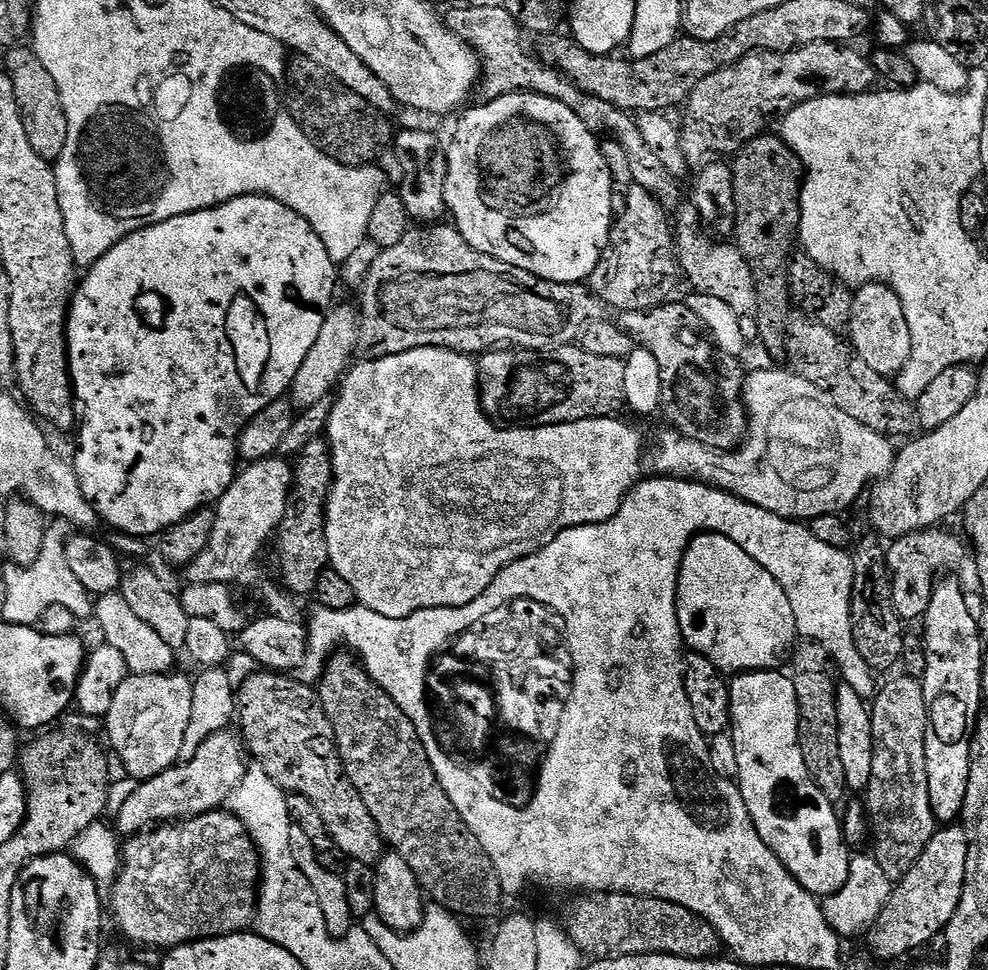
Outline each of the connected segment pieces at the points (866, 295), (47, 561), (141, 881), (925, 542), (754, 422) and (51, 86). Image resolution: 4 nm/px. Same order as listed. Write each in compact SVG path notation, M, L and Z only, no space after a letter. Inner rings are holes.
M860 284L857 289L852 297L852 309L848 311L847 339L858 358L862 358L870 370L878 370L878 374L889 378L895 377L908 361L912 349L902 302L888 284Z
M63 522L49 523L48 533L42 542L42 554L38 554L38 562L25 568L8 566L8 569L2 572L2 578L6 582L3 623L35 625L42 618L42 610L50 610L50 606L66 606L66 610L70 610L70 614L74 614L80 622L93 615L92 593L84 589L78 578L74 578L74 570L70 570L70 562L66 562L64 545L68 543L69 535L69 525Z
M227 810L207 812L201 816L192 816L188 820L178 820L170 824L159 825L147 832L138 832L127 837L122 844L122 859L120 872L116 875L116 882L110 889L112 895L112 916L120 927L120 932L132 944L145 944L148 948L164 948L171 950L180 944L192 944L196 940L209 940L215 936L229 936L231 932L243 932L253 923L256 915L258 899L258 881L260 874L260 857L258 849L244 828L244 824L237 816Z
M943 527L926 528L922 532L911 532L905 536L897 536L886 548L886 565L892 585L890 607L894 609L901 621L919 621L928 609L934 581L938 573L936 568L952 568L964 556L966 544L959 535L951 536L943 532Z
M764 368L749 376L747 373L742 384L742 399L748 419L744 445L742 440L735 450L713 450L681 432L660 432L656 445L648 452L648 464L656 471L653 473L660 478L695 480L778 514L784 520L809 522L820 515L844 514L860 495L865 495L870 482L879 480L892 469L894 447L889 437L862 426L862 422L854 422L850 414L842 414L838 406L822 395L818 386L791 370L779 372L776 368Z
M28 46L13 48L6 57L6 63L6 71L12 78L14 94L20 107L20 117L24 119L28 144L34 150L34 154L38 154L38 158L55 162L62 154L68 127L54 78L50 78L46 66L42 66L35 51Z

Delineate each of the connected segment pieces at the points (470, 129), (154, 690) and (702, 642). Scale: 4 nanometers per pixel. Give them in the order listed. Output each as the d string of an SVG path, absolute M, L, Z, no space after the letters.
M511 92L496 100L480 102L477 108L470 109L457 122L456 137L453 138L452 145L449 148L447 145L446 148L444 206L447 215L449 217L452 215L451 223L471 248L490 258L498 258L498 262L506 262L518 270L524 270L538 278L559 284L578 284L587 281L598 266L600 254L604 251L604 245L612 232L614 223L611 206L611 174L603 160L603 154L600 152L601 145L596 139L593 132L574 114L574 110L570 110L570 106L549 96L539 96L537 92Z
M129 674L122 686L114 690L110 710L103 717L103 727L117 758L124 763L128 771L125 773L137 782L170 770L185 755L184 744L186 748L192 727L193 681L184 676L172 675Z
M701 532L688 543L688 549L684 551L684 561L680 563L680 573L676 579L676 621L680 627L680 639L685 645L692 647L693 653L705 656L713 666L722 674L743 674L745 672L759 672L773 667L776 660L776 651L780 648L780 635L790 628L790 613L788 611L788 599L778 586L778 582L766 569L758 566L754 558L748 554L728 536L720 536L716 532Z

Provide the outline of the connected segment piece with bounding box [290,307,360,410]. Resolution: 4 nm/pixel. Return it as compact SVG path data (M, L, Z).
M355 307L336 308L333 312L329 311L324 317L324 325L302 366L296 371L296 377L292 379L290 389L291 403L297 404L297 409L303 410L314 406L314 402L329 399L328 391L335 389L341 383L342 377L347 373L350 367L348 359L355 353L358 348L360 339L360 321L358 312Z

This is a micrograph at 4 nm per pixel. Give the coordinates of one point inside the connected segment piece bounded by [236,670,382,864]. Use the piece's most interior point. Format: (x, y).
(278, 715)

